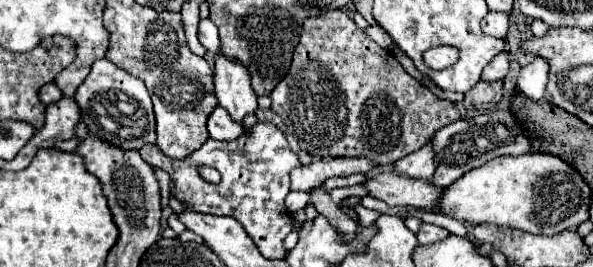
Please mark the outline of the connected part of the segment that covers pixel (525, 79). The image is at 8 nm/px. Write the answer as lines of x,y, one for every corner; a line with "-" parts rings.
536,58
534,62
522,68
516,88
532,100
542,100
546,96
546,84
548,84
548,62

